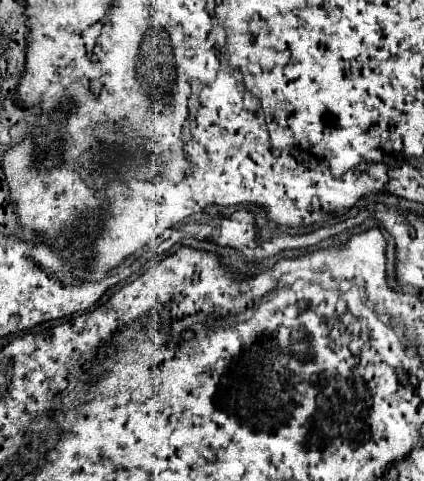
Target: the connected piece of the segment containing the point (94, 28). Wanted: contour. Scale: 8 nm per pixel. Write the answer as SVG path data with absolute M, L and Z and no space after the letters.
M98 22L92 25L91 27L89 27L83 33L83 39L85 42L85 46L86 46L86 50L89 58L91 58L91 56L93 55L93 48L100 35L101 29L102 29L102 24Z

